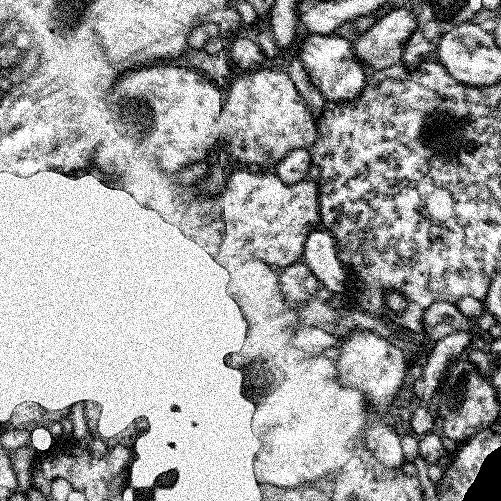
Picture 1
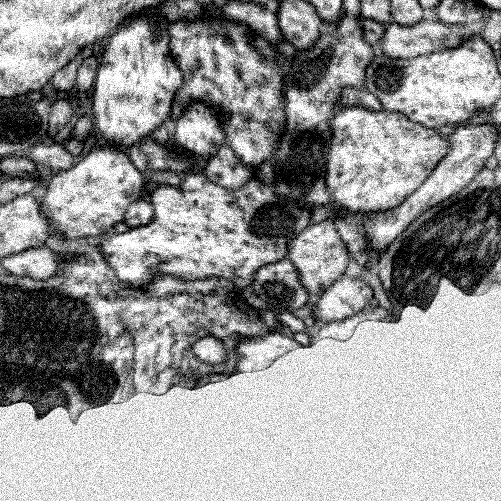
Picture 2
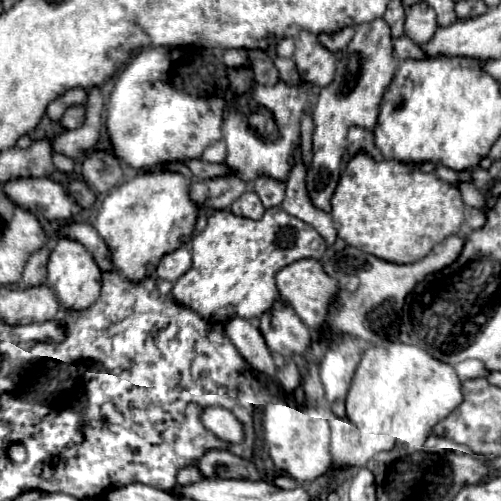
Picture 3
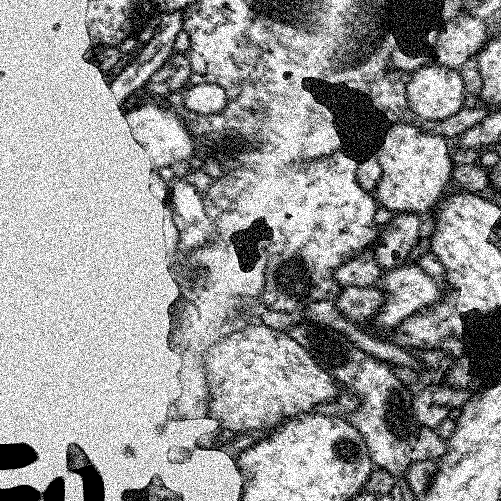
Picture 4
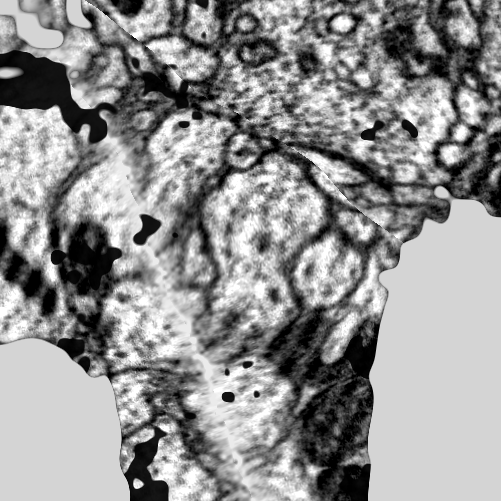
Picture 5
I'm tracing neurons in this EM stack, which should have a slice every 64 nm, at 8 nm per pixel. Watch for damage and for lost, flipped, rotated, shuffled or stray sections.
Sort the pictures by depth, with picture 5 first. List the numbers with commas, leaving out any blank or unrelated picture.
5, 1, 3, 4, 2

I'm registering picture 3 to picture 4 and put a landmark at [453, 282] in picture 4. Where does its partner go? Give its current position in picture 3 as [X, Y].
[215, 126]

